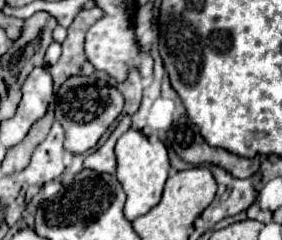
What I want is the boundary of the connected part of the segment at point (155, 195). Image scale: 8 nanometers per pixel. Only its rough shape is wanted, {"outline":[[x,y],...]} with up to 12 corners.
{"outline":[[129,129],[117,141],[115,177],[129,221],[161,201],[167,147]]}

